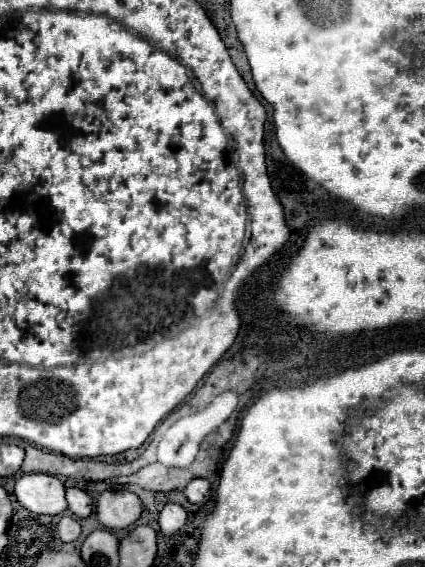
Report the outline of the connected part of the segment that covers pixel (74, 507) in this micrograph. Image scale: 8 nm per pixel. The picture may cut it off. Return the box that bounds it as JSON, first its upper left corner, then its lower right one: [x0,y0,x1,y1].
[67,488,93,518]

